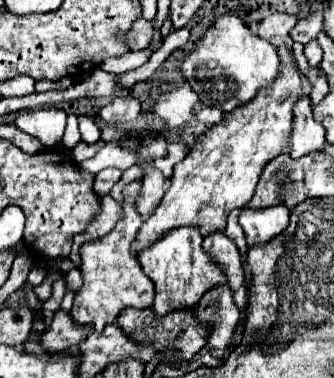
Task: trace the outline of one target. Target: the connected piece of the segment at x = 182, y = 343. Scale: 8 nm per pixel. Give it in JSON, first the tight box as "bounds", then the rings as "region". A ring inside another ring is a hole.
{"bounds":[116,309,208,361],"region":[[[124,309],[118,319],[116,319],[118,327],[126,333],[128,339],[140,343],[140,345],[154,345],[156,351],[164,351],[164,349],[174,349],[178,359],[190,361],[192,357],[198,355],[198,351],[206,345],[206,335],[208,335],[208,327],[200,325],[194,311],[190,309],[180,309],[174,313],[168,313],[166,317],[154,317],[152,309]]]}

